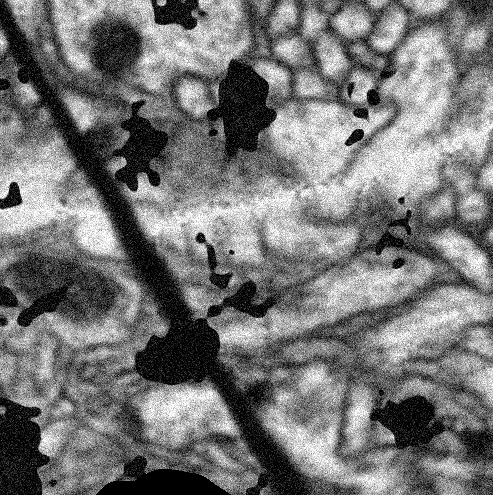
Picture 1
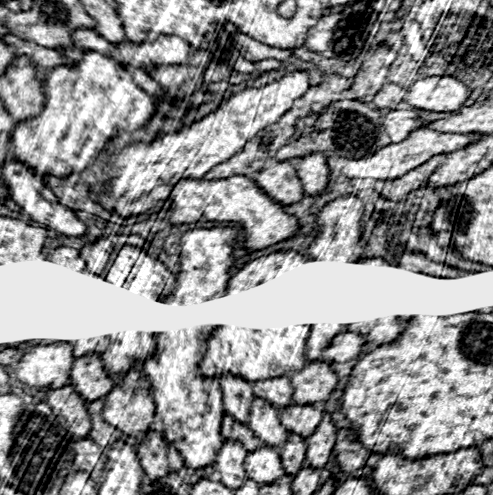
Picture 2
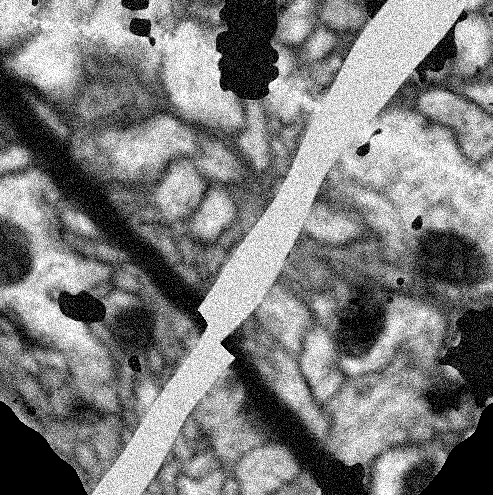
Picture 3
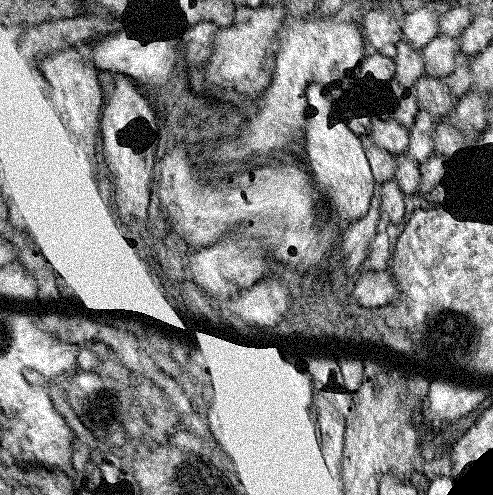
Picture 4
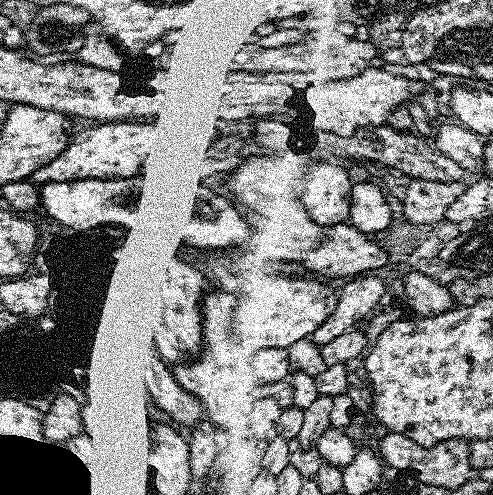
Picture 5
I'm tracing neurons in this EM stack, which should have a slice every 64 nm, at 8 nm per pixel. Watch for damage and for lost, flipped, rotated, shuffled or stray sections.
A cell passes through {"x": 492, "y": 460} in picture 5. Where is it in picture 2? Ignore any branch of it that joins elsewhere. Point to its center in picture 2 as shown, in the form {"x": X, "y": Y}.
{"x": 490, "y": 454}

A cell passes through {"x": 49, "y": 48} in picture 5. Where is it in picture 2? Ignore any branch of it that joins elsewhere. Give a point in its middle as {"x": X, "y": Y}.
{"x": 54, "y": 11}

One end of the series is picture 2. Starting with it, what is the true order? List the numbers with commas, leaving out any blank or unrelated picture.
2, 1, 4, 3, 5

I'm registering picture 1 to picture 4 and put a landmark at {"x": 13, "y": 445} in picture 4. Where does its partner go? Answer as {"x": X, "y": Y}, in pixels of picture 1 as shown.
{"x": 168, "y": 439}

